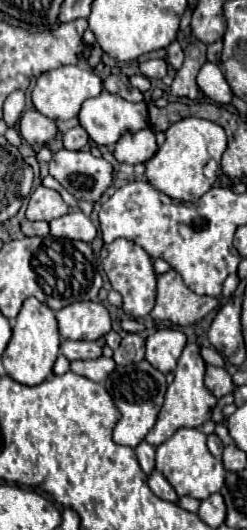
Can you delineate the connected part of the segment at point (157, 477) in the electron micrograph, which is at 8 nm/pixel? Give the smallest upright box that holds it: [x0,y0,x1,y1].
[147,471,179,503]

